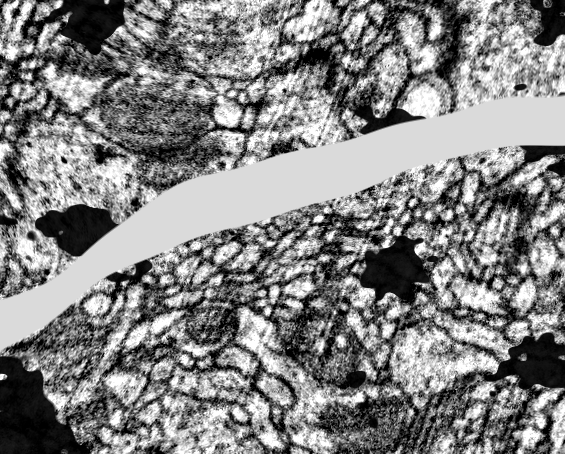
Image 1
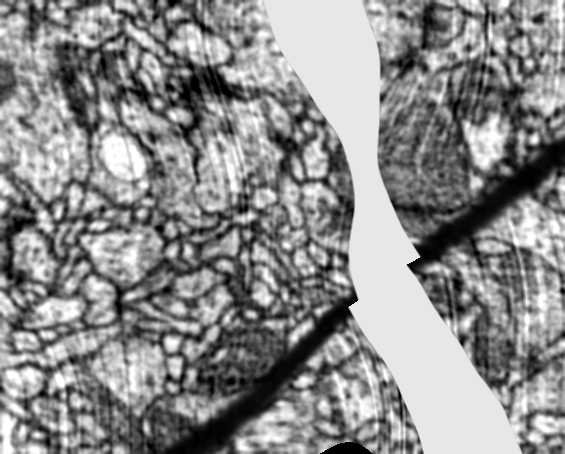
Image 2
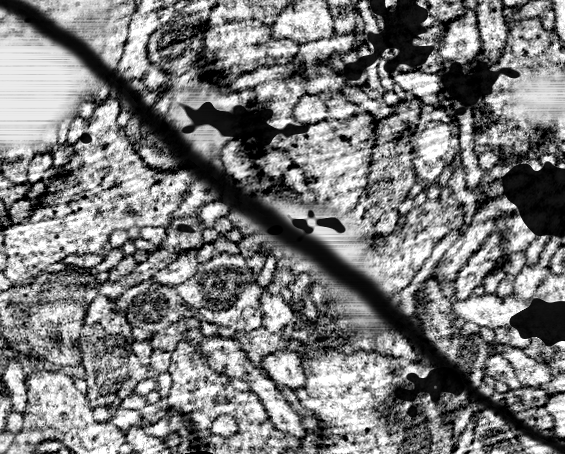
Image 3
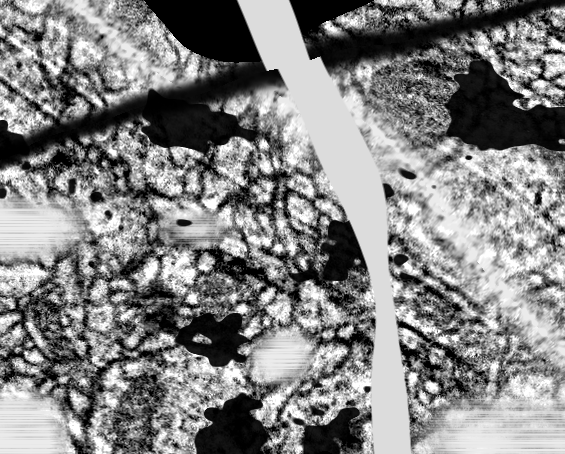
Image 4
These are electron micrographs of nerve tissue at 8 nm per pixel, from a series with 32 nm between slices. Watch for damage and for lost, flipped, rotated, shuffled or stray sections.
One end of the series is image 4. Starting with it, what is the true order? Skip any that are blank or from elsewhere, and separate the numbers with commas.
4, 3, 2, 1

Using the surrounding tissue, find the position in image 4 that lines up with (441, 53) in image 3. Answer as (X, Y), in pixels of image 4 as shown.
(106, 66)

